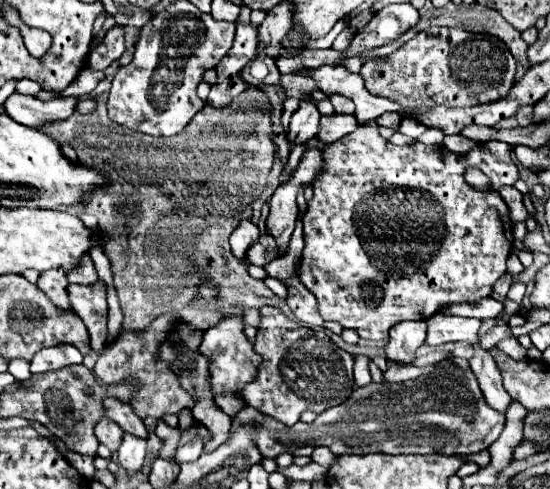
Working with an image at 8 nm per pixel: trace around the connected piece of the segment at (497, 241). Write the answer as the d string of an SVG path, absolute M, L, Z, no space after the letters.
M365 123L365 125L359 125L353 133L341 137L339 141L335 141L331 145L327 145L323 151L323 157L325 157L325 171L315 181L315 185L313 185L315 195L307 203L307 213L303 215L305 249L303 249L303 259L301 259L301 267L299 267L299 279L317 297L319 313L325 321L337 321L337 323L341 323L343 329L355 329L359 333L359 337L363 337L363 339L381 341L381 339L387 339L387 331L393 325L397 325L399 321L407 321L407 319L409 321L425 321L431 315L439 313L445 305L477 303L477 301L491 295L493 283L507 271L505 263L507 263L507 257L511 255L511 247L513 247L513 231L511 231L509 209L507 209L505 201L501 199L499 191L495 191L495 189L479 191L479 189L471 187L465 181L465 169L467 167L481 169L489 179L499 179L499 187L513 185L517 181L519 173L517 173L517 167L511 159L511 145L499 143L493 139L491 143L479 143L465 157L459 157L443 145L441 147L439 145L423 145L423 143L413 143L413 145L405 145L405 147L393 145L379 135L377 125Z

